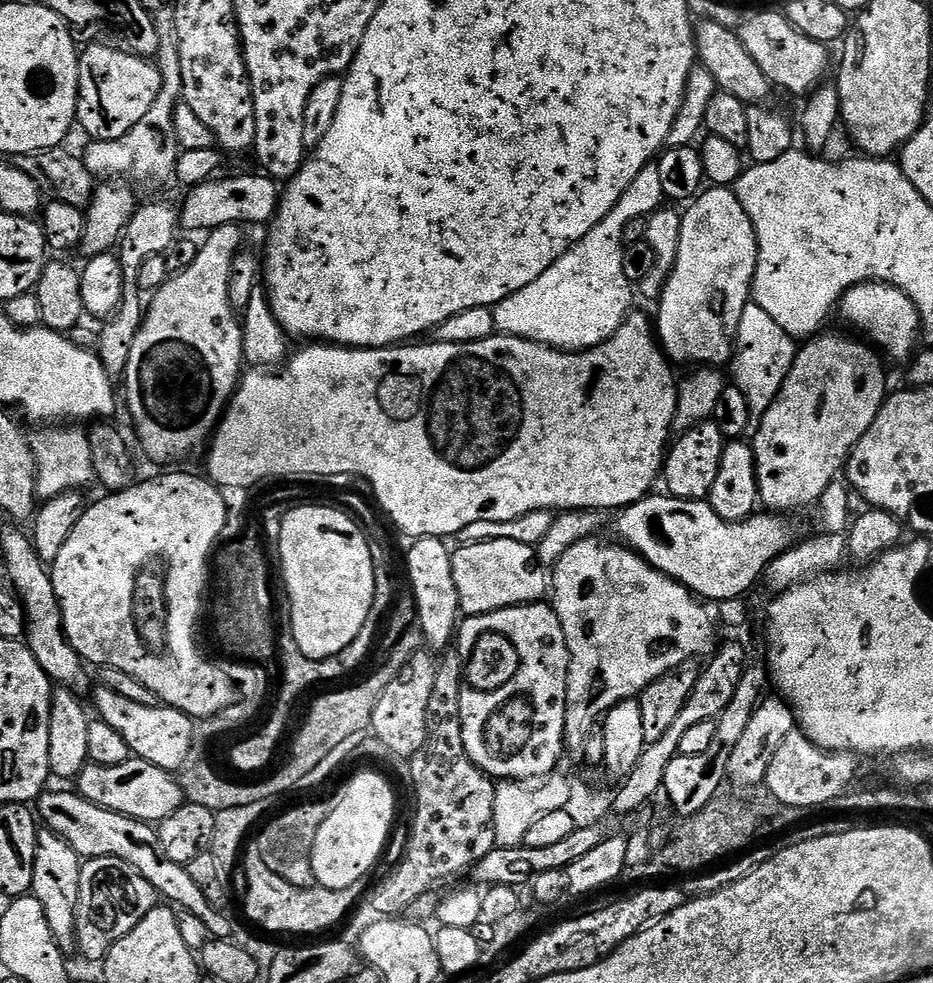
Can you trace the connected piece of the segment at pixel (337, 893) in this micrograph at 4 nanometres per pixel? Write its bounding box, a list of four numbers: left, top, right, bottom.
[244,851,366,936]

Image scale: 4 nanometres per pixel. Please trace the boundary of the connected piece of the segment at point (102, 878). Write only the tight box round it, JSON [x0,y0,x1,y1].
[76,858,157,961]

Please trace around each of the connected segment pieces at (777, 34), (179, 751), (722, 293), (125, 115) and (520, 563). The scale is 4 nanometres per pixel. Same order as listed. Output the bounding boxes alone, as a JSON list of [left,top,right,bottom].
[[738,11,829,98],[91,686,198,774],[654,187,760,366],[76,42,161,141],[451,539,550,616]]

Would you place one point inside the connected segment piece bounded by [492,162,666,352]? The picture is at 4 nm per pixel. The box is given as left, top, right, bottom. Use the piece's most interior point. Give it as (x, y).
(581, 300)

